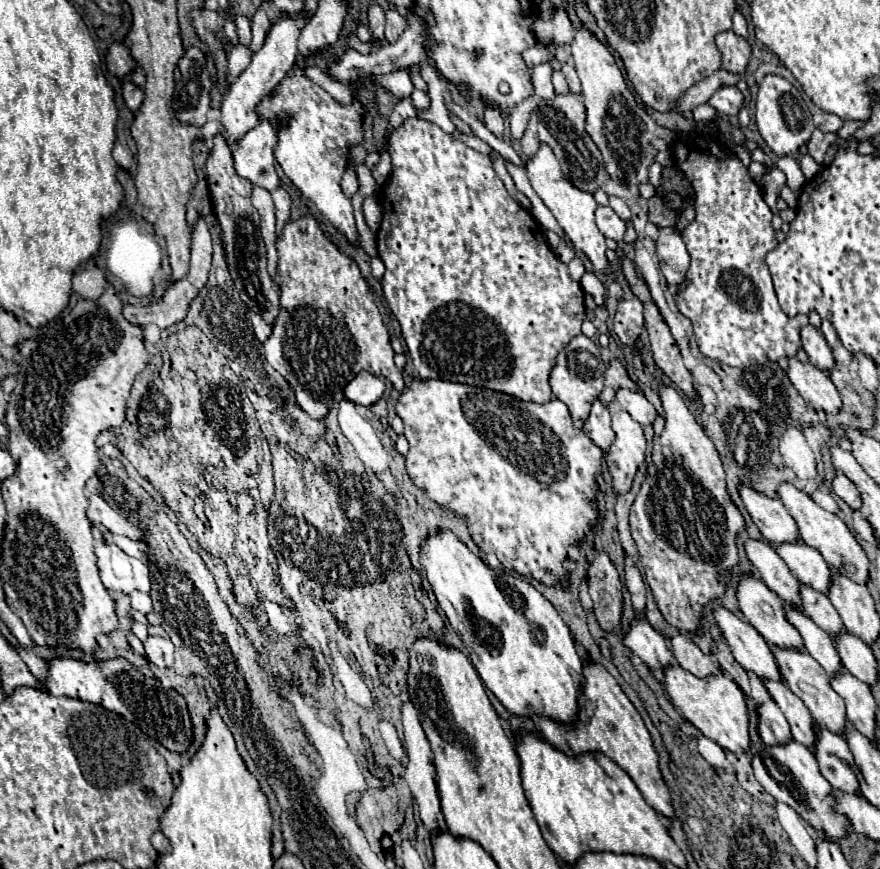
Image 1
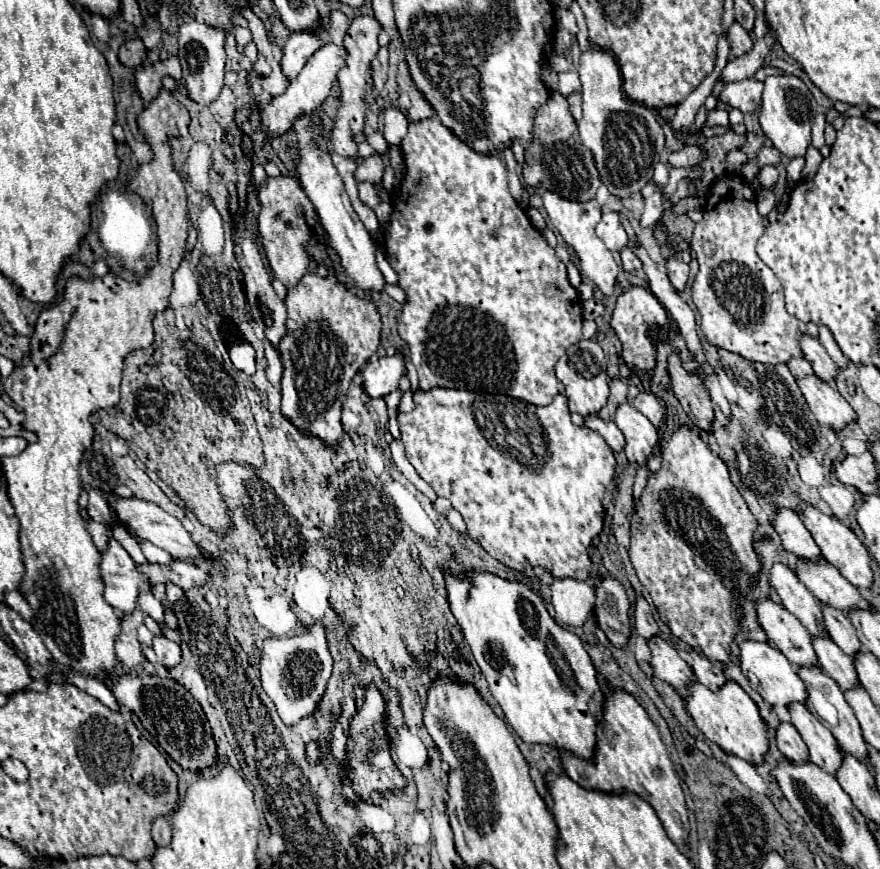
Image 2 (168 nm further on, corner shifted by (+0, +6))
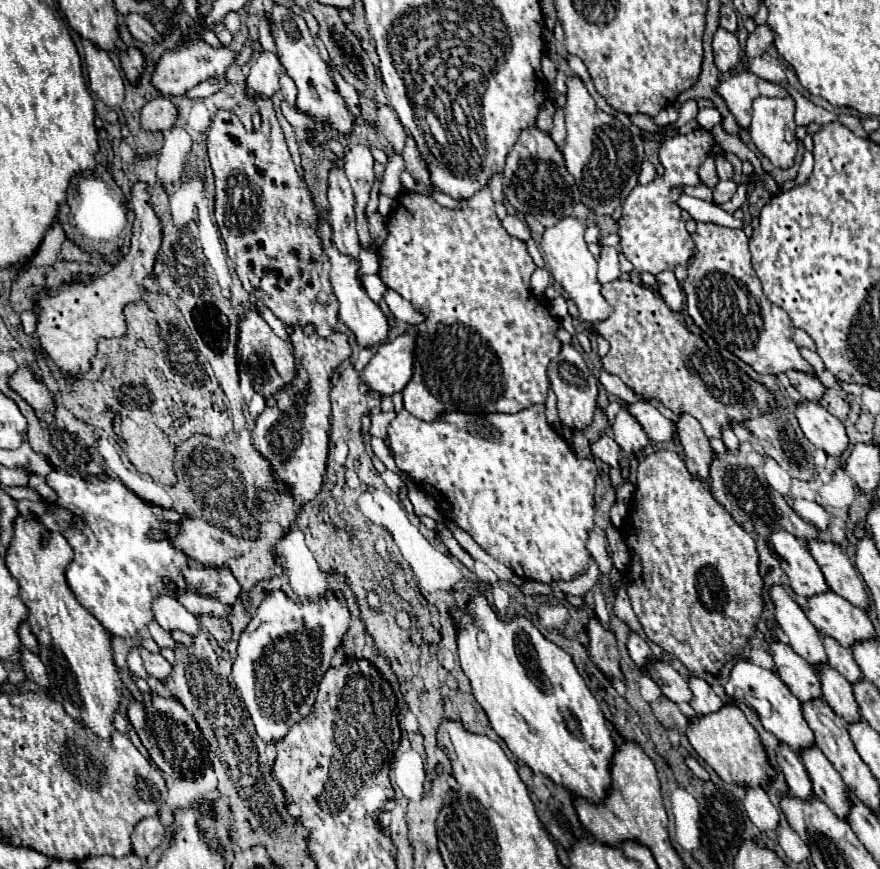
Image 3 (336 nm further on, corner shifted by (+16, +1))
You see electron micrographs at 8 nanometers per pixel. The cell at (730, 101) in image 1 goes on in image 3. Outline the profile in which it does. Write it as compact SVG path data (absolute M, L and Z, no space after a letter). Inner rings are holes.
M740 71L736 75L732 75L730 79L722 81L716 89L730 113L736 117L736 123L742 129L750 127L752 121L752 101L756 97L784 97L788 95L788 91L776 83L770 83L758 75L754 75L752 71Z

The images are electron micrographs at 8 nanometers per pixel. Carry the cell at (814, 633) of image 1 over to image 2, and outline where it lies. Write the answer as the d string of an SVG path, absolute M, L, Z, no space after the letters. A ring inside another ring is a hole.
M812 638L812 644L814 644L814 652L818 656L818 664L820 668L832 676L838 686L842 690L848 690L848 688L854 688L858 684L858 674L856 674L856 668L854 668L854 658L844 654L836 642L832 642L832 638Z

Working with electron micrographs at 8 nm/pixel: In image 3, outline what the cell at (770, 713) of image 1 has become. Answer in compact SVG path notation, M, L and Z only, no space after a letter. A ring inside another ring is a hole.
M780 745L778 747L778 763L780 763L780 769L786 777L786 783L790 787L790 793L798 799L812 799L814 793L812 793L812 781L808 777L808 771L800 759L798 753L794 753L788 745Z

